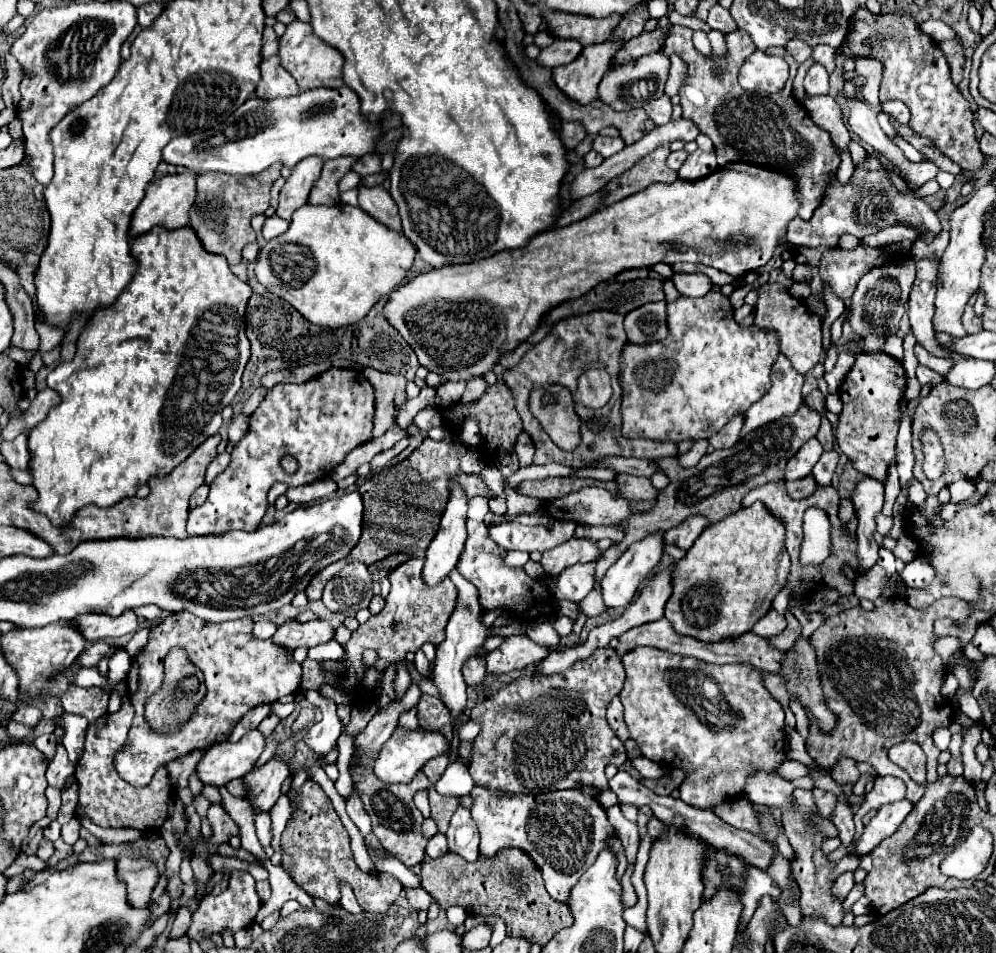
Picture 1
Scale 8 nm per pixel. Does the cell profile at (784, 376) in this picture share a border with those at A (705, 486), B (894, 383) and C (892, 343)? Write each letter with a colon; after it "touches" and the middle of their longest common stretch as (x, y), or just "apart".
A: touches (773, 420)
B: apart
C: apart

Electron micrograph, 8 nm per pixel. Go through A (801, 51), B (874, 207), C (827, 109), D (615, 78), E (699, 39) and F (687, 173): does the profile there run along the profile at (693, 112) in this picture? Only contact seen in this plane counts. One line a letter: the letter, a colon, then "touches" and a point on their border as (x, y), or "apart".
A: touches (792, 55)
B: touches (819, 204)
C: touches (816, 123)
D: touches (664, 54)
E: touches (696, 49)
F: touches (716, 158)

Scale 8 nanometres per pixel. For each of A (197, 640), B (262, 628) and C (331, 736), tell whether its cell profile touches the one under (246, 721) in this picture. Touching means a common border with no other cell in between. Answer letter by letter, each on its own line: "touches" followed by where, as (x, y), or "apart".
A: touches (244, 714)
B: apart
C: apart

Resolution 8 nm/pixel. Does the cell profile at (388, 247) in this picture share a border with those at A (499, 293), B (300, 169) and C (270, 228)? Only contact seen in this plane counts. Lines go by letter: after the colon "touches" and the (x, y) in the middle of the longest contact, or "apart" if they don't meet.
A: touches (395, 288)
B: touches (296, 209)
C: touches (280, 234)

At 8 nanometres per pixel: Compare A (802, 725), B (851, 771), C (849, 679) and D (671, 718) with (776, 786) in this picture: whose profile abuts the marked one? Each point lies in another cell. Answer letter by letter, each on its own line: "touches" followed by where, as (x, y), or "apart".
A: apart
B: apart
C: apart
D: touches (752, 773)

